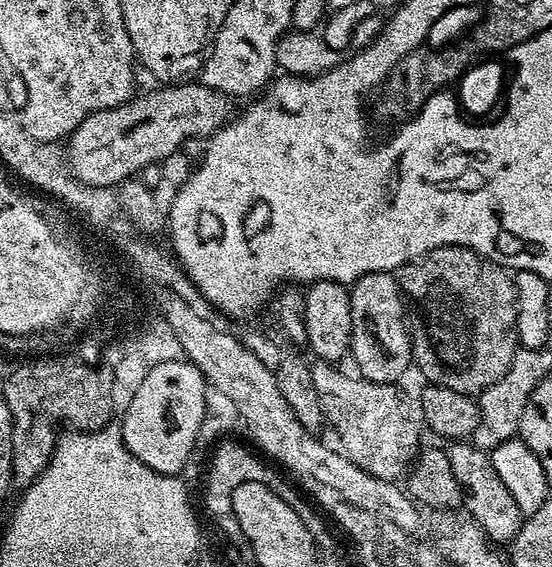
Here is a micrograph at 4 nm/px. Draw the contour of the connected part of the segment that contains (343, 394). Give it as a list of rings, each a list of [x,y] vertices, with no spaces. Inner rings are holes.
[[[319,360],[311,363],[314,389],[327,425],[336,429],[343,457],[349,458],[358,468],[370,472],[387,482],[396,482],[409,473],[421,449],[420,433],[425,433],[422,400],[426,379],[419,365],[409,366],[402,384],[368,382],[366,379],[343,374],[331,362]]]

